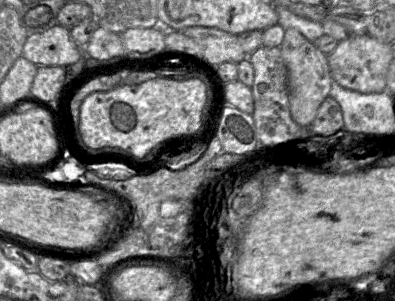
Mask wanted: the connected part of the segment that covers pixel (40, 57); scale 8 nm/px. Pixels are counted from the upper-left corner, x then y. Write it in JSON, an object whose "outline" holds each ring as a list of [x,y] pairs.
{"outline":[[[57,24],[44,32],[29,35],[22,56],[37,66],[66,67],[82,57],[82,48],[73,41],[68,28]]]}

